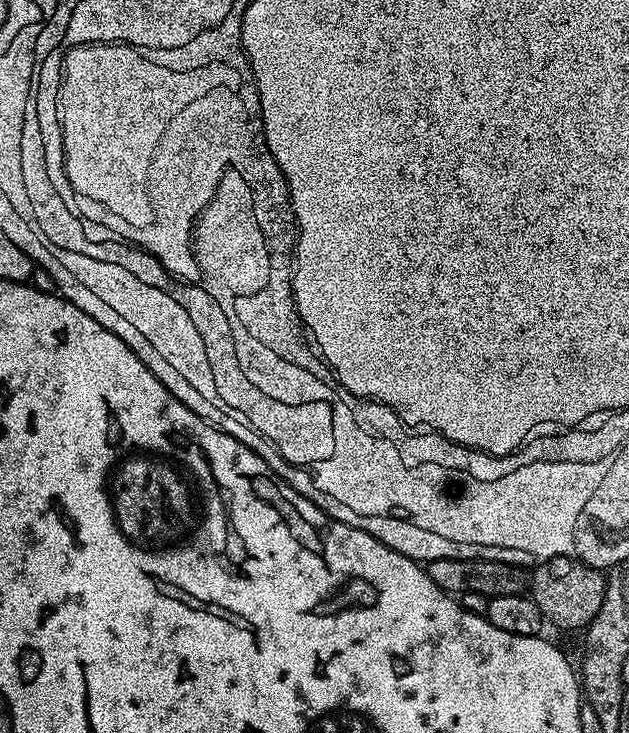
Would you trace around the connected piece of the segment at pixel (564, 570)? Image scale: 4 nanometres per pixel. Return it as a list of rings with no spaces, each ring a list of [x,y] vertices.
[[[550,556],[546,562],[535,565],[530,572],[530,595],[544,615],[545,621],[556,628],[587,629],[594,614],[602,607],[602,598],[608,589],[605,573],[591,568],[571,556]]]

